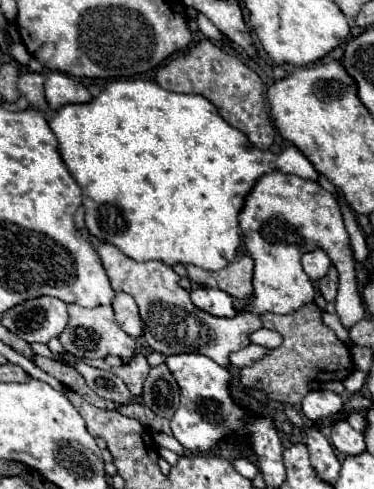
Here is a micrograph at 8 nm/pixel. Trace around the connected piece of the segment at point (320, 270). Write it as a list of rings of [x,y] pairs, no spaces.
[[[319,247],[313,249],[313,251],[309,251],[309,253],[305,253],[301,261],[303,261],[303,269],[305,269],[305,273],[309,275],[311,281],[317,281],[317,279],[325,277],[327,269],[331,265],[329,255],[323,249],[319,249]]]

